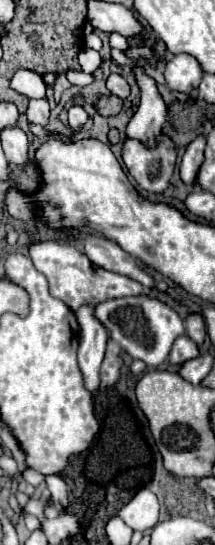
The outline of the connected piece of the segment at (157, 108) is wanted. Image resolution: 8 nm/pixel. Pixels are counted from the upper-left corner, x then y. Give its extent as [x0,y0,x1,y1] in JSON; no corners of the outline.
[126,69,168,147]

